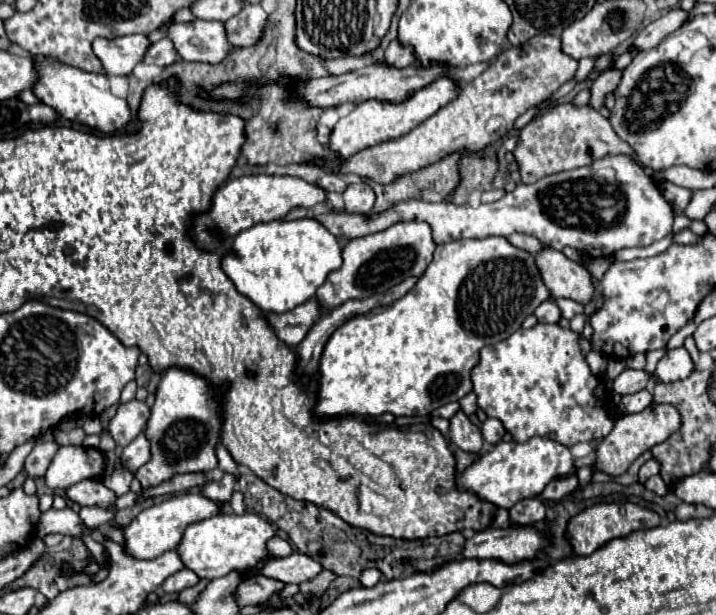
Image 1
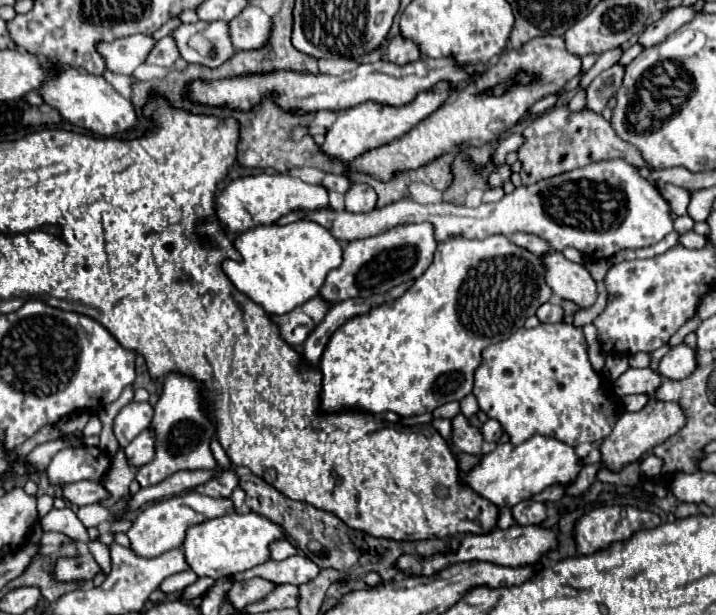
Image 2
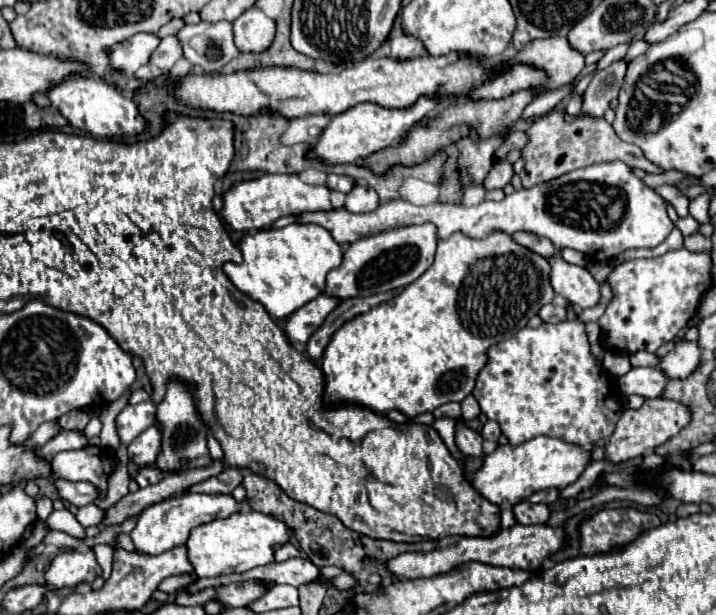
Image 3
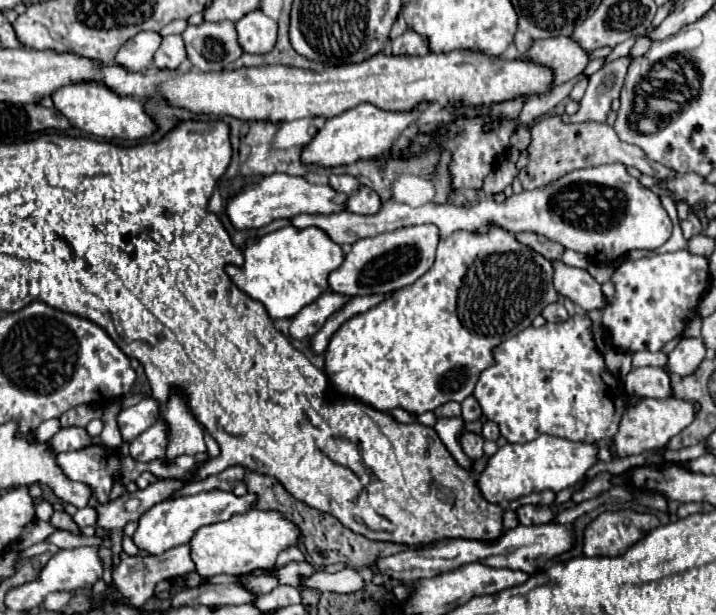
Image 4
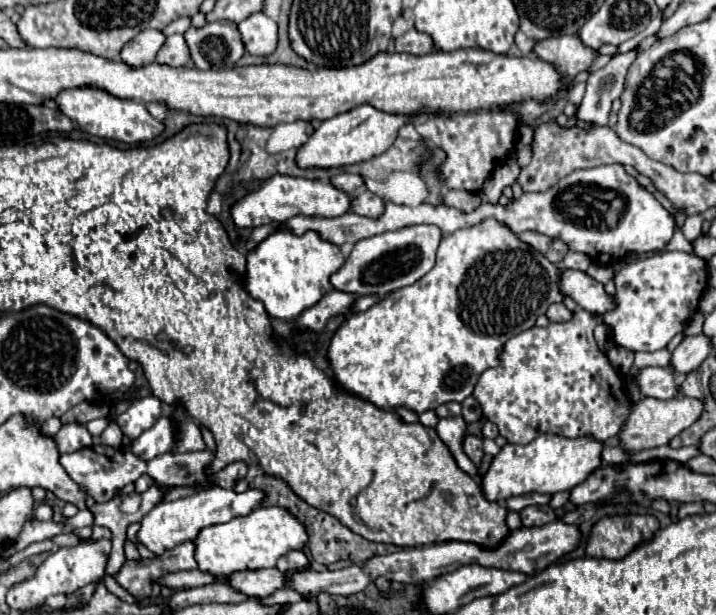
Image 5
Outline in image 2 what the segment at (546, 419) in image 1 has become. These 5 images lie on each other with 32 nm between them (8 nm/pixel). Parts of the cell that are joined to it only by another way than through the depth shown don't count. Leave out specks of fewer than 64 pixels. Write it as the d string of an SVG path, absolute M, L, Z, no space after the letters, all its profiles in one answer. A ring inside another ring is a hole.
M572 322L520 328L516 334L512 334L512 338L488 346L488 350L484 350L484 362L474 374L474 396L480 404L480 410L488 418L494 418L502 424L502 430L510 436L512 444L526 442L536 434L562 440L570 446L600 442L610 436L622 412L612 384L604 374L592 368L584 330Z

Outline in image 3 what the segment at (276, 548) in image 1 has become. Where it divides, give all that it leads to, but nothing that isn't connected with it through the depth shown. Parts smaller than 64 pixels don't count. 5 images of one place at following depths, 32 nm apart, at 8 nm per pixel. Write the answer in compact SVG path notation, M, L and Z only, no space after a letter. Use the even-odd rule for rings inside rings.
M288 544L288 546L282 546L280 550L276 550L276 562L286 562L290 558L300 558L300 550L294 546L294 544Z

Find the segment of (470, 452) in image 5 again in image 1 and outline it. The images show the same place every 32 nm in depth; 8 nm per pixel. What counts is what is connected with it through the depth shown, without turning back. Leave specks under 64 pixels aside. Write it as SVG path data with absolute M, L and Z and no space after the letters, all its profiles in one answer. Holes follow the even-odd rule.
M462 410L450 418L448 438L456 448L460 448L464 452L472 452L472 454L480 454L480 448L484 442L480 428L474 426Z

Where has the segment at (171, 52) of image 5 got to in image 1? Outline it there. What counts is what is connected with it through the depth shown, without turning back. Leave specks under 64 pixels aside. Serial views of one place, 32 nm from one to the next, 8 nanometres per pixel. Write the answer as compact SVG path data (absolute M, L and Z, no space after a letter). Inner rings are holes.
M162 38L158 42L154 42L148 48L148 54L144 56L144 64L156 64L156 66L170 66L174 64L178 58L178 52L172 44L170 38Z

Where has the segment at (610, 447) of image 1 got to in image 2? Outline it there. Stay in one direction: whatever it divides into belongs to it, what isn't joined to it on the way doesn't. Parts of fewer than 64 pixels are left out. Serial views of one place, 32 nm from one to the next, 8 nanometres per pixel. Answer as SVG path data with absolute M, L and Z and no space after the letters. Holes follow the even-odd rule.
M650 398L648 404L640 412L622 412L612 434L602 444L602 464L606 464L610 470L620 472L626 464L638 460L644 452L650 452L654 446L664 444L670 436L682 430L686 424L686 414L680 404L676 402L662 402L656 398Z

